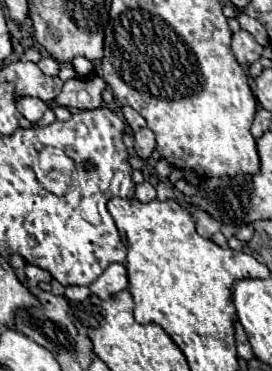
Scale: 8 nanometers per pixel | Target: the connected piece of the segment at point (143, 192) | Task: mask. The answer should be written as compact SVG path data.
M149 181L141 183L141 185L137 187L137 191L135 191L135 197L137 197L139 201L143 201L143 203L153 201L153 199L155 199L155 187L153 187Z

